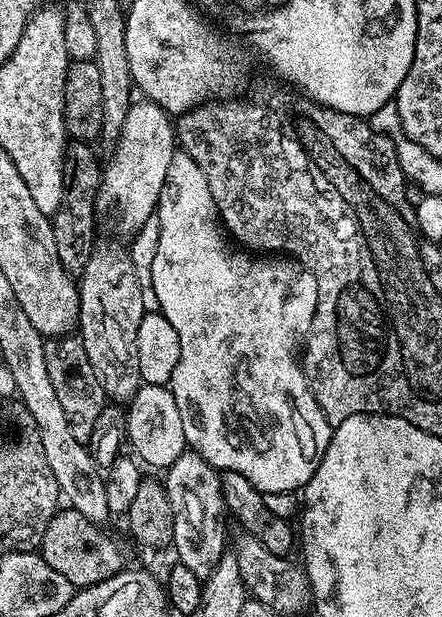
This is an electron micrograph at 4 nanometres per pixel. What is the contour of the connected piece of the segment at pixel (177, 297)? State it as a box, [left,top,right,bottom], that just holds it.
[151,150,333,494]

